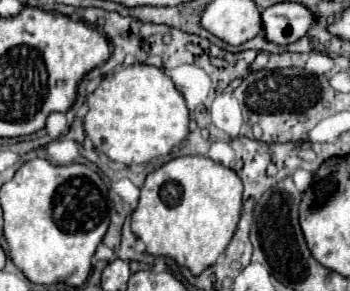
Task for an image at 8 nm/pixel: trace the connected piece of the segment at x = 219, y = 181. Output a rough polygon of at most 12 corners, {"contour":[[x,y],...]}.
{"contour":[[210,157],[148,173],[132,231],[198,275],[230,243],[242,183]]}

